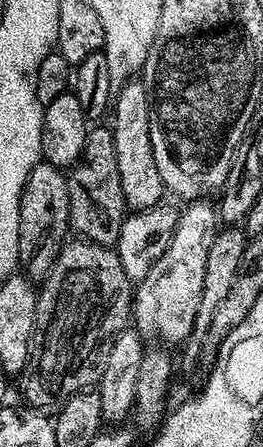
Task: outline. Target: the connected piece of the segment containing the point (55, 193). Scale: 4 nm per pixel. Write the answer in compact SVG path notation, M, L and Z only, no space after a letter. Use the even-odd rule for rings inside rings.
M41 160L30 171L29 178L22 188L18 220L19 265L30 279L44 279L55 265L55 260L68 239L70 221L66 173L51 163Z

